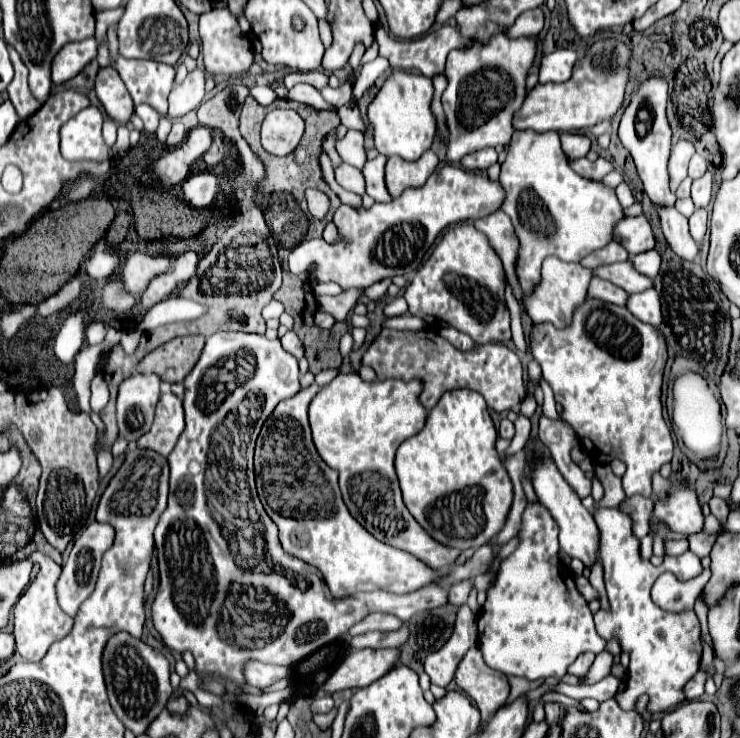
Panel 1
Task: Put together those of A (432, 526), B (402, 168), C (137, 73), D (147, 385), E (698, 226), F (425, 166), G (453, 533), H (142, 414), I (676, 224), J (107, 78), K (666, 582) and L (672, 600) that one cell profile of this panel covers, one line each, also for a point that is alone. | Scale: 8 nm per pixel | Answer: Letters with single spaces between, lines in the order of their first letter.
A G
B F
C
D H
E
I
J
K L

